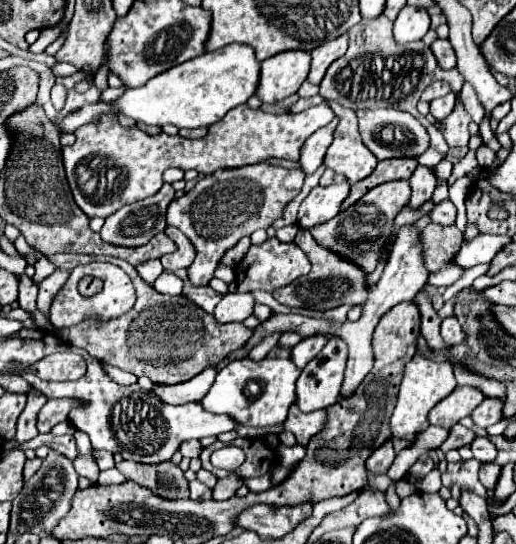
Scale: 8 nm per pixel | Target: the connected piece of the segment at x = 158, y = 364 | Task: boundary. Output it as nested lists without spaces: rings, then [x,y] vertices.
[[[52,254],[48,260],[58,270],[72,270],[72,266],[88,264],[92,260],[110,262],[120,266],[130,276],[130,280],[134,282],[138,300],[126,314],[122,314],[120,318],[112,318],[108,322],[102,322],[100,318],[88,318],[76,326],[60,330],[58,334],[64,342],[76,348],[84,348],[88,354],[92,354],[100,362],[116,366],[124,372],[132,372],[136,376],[148,376],[154,384],[186,382],[198,376],[202,370],[216,366],[226,354],[244,346],[248,338],[252,336],[252,330],[246,328],[242,322],[230,322],[230,324],[216,322],[214,314],[204,312],[184,294],[168,296],[168,294],[156,292],[150,284],[140,282],[140,276],[136,274],[134,266],[128,264],[126,260],[112,258],[112,256],[94,258],[94,256],[82,256],[82,254]]]

